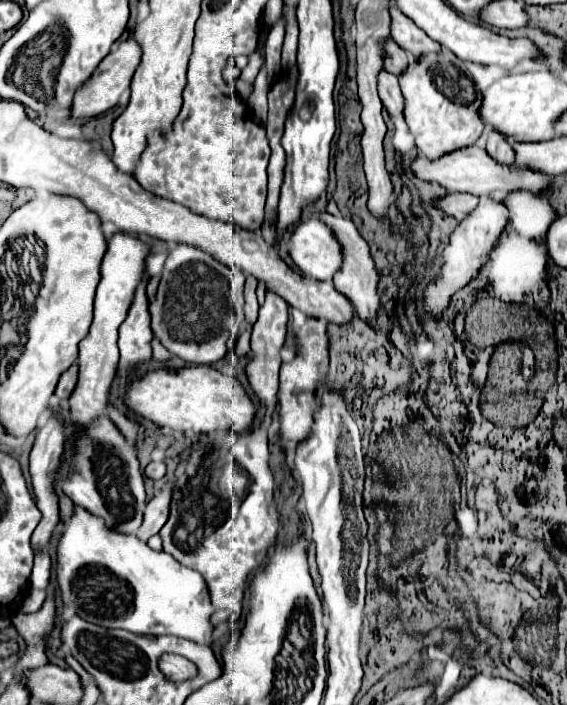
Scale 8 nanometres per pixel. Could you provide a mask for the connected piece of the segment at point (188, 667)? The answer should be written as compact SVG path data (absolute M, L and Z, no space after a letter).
M166 654L164 658L160 658L160 672L168 680L188 680L198 674L196 666L192 666L192 662L180 658L178 654Z

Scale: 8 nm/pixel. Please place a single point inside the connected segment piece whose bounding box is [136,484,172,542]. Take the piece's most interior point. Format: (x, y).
(156, 513)

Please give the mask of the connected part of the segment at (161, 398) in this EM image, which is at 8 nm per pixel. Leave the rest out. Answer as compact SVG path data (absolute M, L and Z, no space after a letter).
M190 366L180 370L148 372L144 378L134 380L124 396L130 410L172 430L206 434L214 430L230 430L242 434L252 428L258 404L246 394L238 378L226 376L210 366Z

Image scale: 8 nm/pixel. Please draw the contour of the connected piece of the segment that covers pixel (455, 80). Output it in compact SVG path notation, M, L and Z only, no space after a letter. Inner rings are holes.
M442 52L426 54L400 76L400 88L406 98L404 118L416 140L424 158L440 158L440 154L450 154L464 146L472 146L482 130L484 122L480 118L480 102L474 82L460 72L456 60L442 60Z

